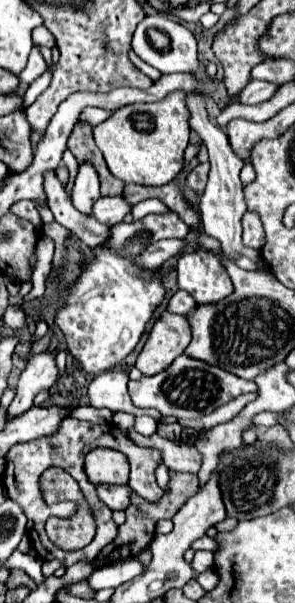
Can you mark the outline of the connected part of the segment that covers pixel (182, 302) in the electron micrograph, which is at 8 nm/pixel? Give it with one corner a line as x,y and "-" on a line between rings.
178,289
178,291
170,297
166,311
184,315
184,313
188,313
192,307
196,307
196,301
190,297
190,293
184,291
184,289

